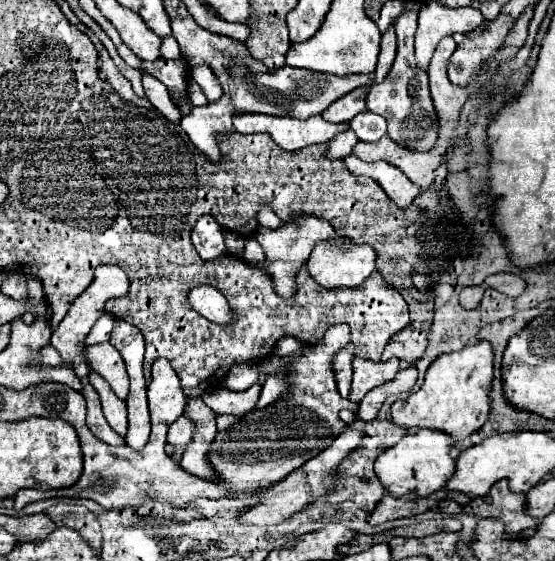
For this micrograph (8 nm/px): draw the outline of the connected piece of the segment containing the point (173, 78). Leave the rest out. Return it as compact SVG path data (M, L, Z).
M166 59L155 62L143 61L139 68L141 73L148 73L168 88L174 103L176 104L176 95L187 96L188 63L182 61L166 61Z

